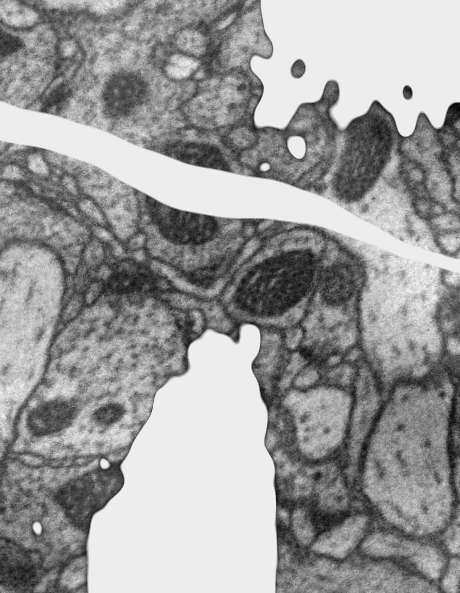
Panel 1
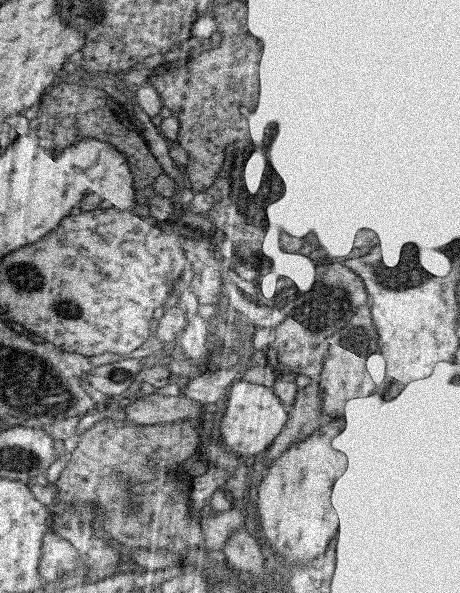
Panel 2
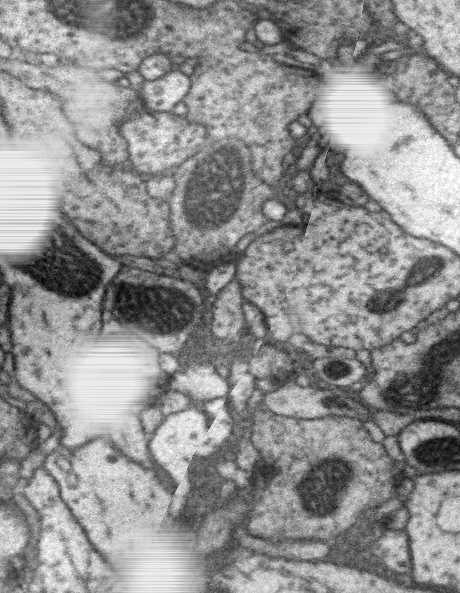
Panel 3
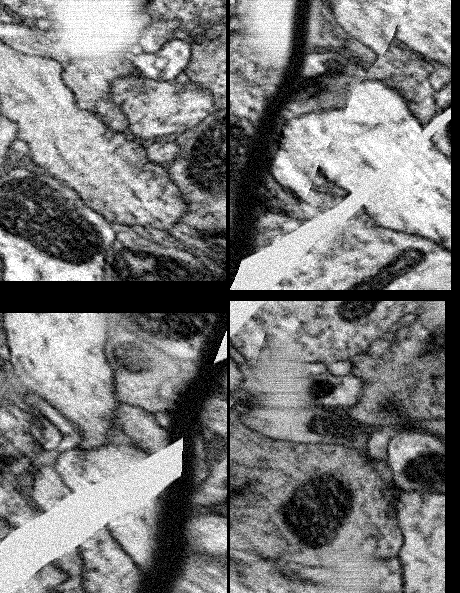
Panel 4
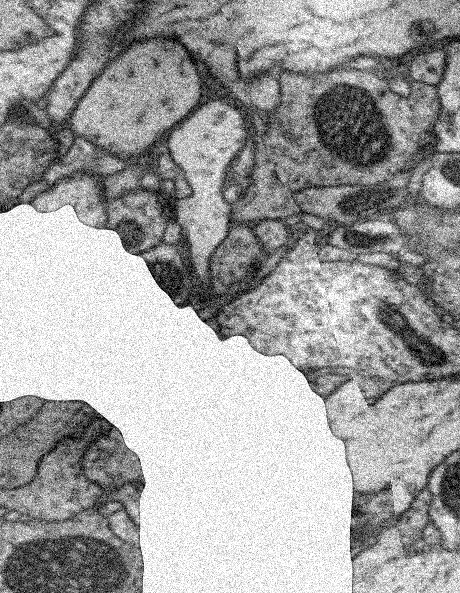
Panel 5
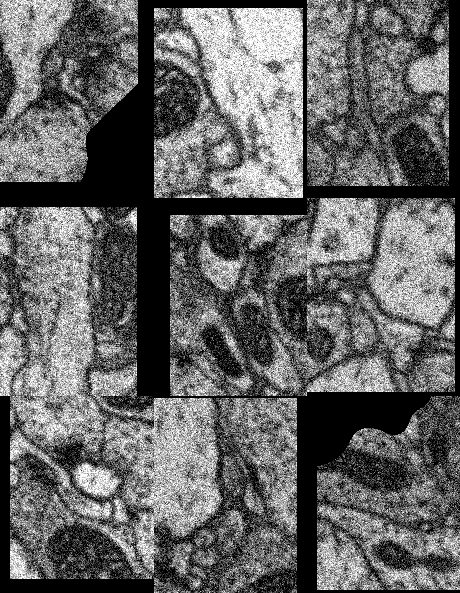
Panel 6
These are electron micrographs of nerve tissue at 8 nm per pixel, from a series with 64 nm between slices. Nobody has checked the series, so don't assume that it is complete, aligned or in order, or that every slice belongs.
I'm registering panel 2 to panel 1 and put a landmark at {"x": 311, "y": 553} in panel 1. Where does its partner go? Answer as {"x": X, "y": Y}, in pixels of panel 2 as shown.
{"x": 193, "y": 523}

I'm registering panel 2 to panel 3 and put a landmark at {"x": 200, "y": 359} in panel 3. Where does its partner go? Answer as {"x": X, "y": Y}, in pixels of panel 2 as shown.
{"x": 235, "y": 330}

